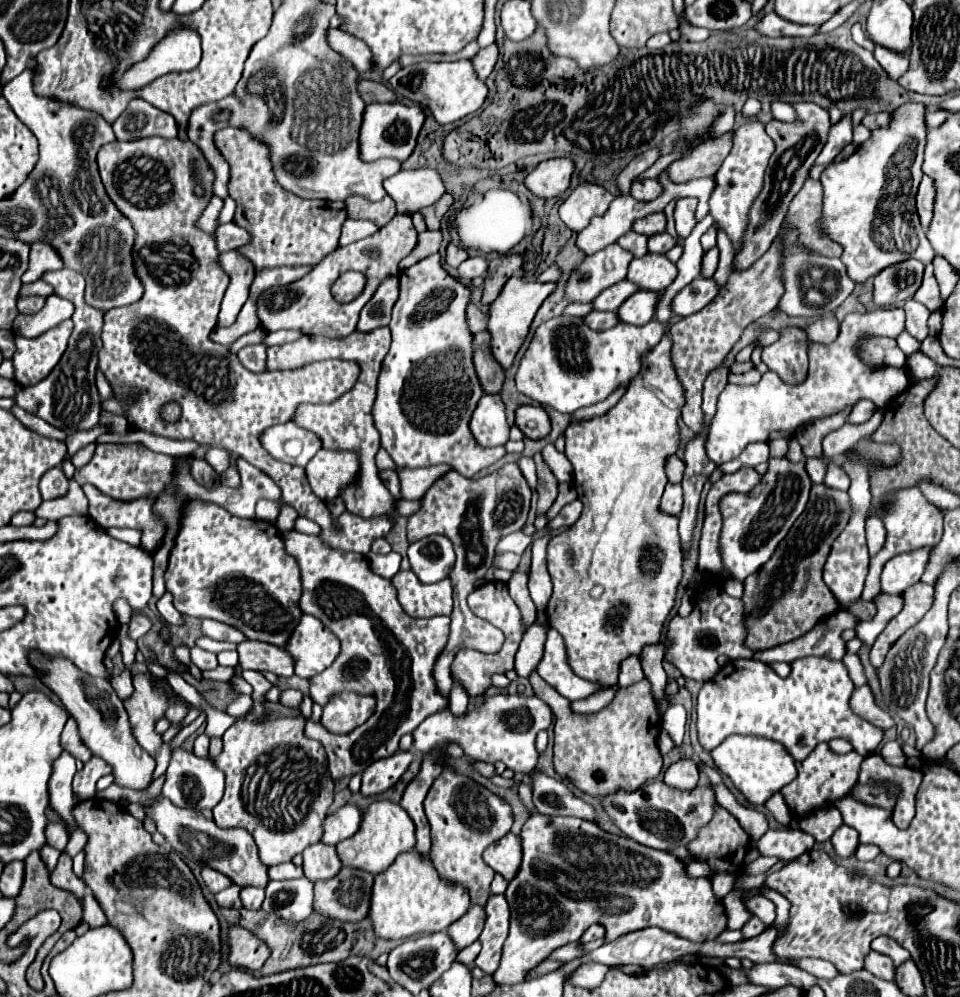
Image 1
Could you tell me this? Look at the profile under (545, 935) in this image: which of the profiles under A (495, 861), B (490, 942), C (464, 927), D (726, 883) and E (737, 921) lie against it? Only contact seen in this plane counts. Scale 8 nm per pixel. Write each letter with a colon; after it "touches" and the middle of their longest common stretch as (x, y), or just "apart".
A: touches (520, 860)
B: touches (508, 932)
C: apart
D: touches (713, 890)
E: touches (725, 913)

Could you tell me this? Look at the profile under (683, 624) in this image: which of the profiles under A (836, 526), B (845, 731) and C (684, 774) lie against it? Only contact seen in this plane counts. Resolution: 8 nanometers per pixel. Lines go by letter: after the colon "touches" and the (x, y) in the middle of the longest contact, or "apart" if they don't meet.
A: touches (746, 630)
B: touches (740, 658)
C: apart

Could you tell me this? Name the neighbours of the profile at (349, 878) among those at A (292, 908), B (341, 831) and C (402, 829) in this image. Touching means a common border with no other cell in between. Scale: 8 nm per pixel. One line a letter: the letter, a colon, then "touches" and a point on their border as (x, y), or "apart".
A: touches (314, 897)
B: apart
C: touches (360, 868)

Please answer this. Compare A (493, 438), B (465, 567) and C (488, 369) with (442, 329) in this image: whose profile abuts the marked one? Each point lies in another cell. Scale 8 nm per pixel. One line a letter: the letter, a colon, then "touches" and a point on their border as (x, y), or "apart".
A: touches (471, 429)
B: touches (463, 475)
C: touches (475, 367)

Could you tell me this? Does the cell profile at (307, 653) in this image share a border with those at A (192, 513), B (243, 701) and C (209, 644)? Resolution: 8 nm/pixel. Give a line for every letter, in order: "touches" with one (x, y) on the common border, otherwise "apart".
A: touches (293, 631)
B: apart
C: apart

